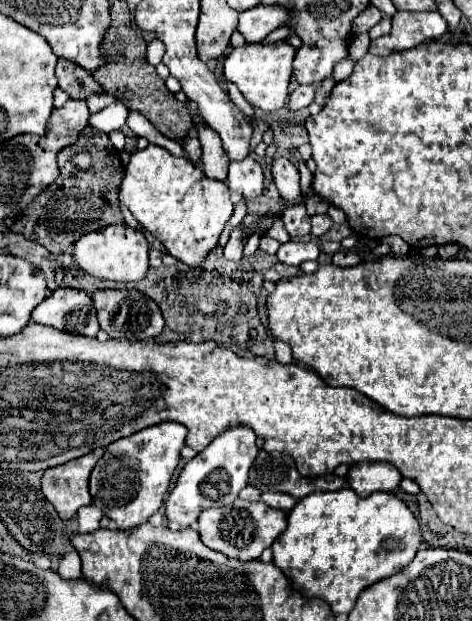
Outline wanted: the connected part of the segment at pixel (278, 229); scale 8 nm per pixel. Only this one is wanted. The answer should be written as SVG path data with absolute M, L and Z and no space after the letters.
M280 218L272 224L272 228L266 234L272 236L272 238L276 238L278 242L288 242L290 240L290 236L288 236L288 232L286 232L286 228L284 228L284 224L282 224Z

